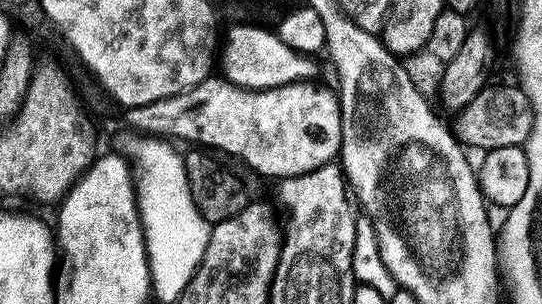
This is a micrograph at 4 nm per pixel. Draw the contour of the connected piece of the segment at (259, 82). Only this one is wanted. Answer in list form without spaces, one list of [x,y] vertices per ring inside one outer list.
[[[235,26],[225,38],[221,48],[220,63],[226,81],[248,90],[267,90],[287,86],[299,81],[312,81],[317,78],[319,68],[312,57],[297,52],[285,45],[274,31],[257,26]]]

